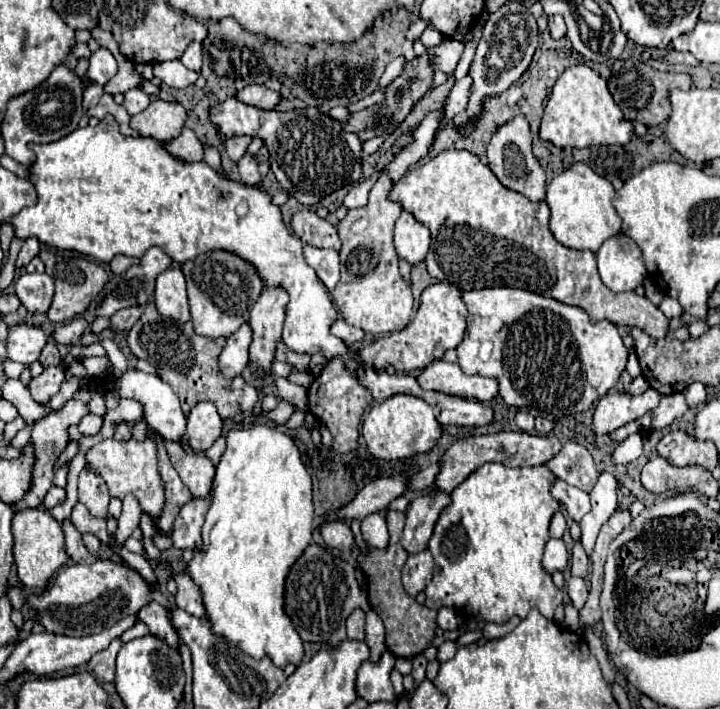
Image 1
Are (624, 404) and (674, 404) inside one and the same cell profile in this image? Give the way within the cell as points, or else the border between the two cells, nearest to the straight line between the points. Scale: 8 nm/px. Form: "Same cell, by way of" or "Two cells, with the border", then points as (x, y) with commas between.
Two cells, with the border (609, 436), (609, 433), (612, 433), (615, 429), (642, 419), (645, 413), (656, 409), (662, 396)

